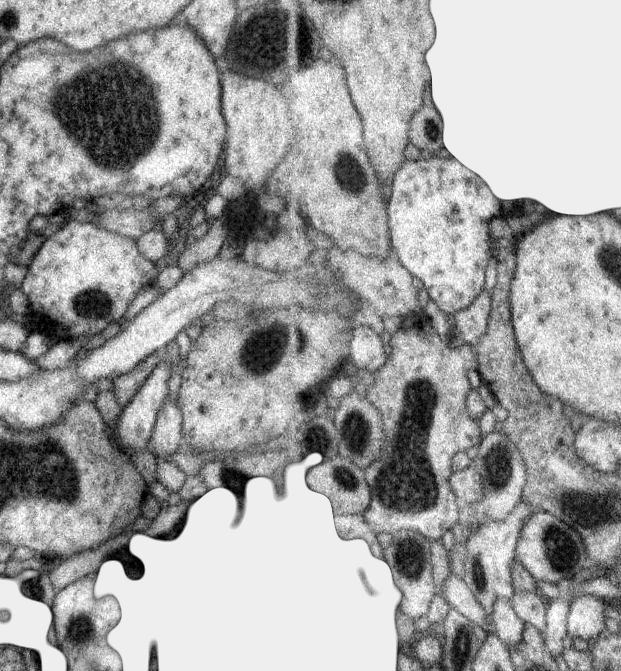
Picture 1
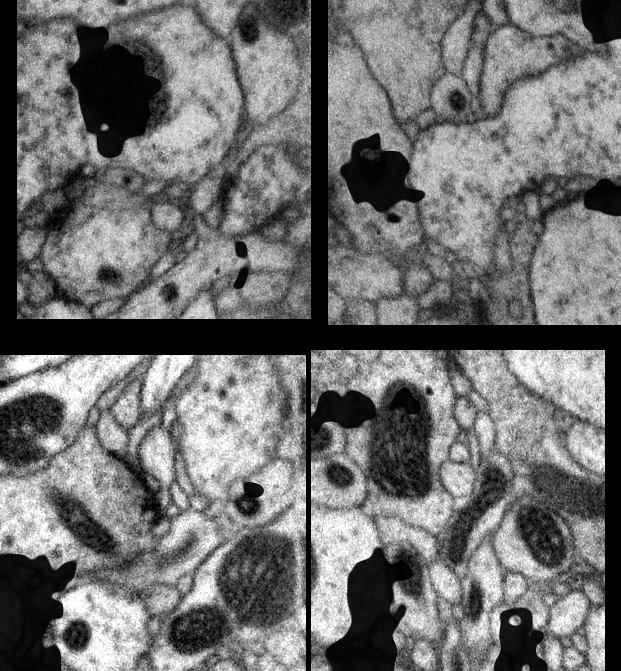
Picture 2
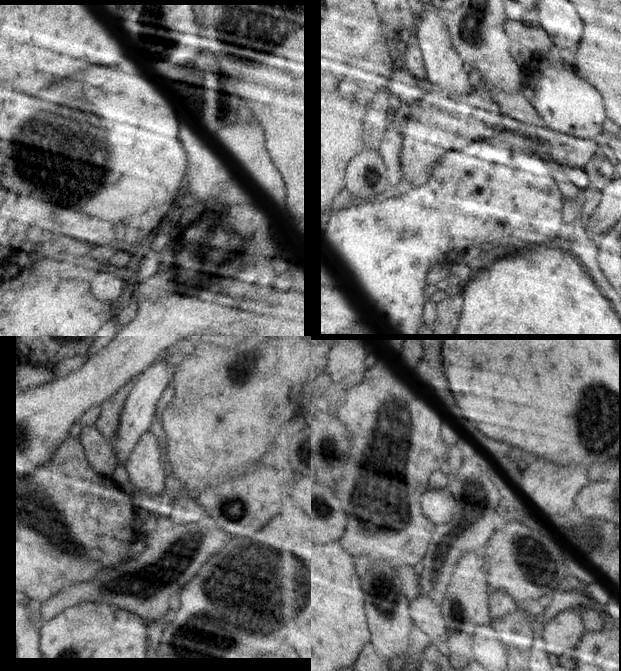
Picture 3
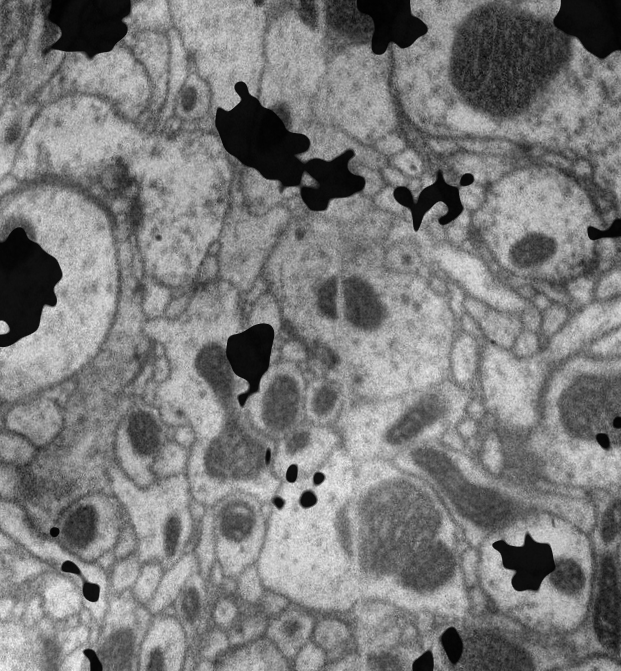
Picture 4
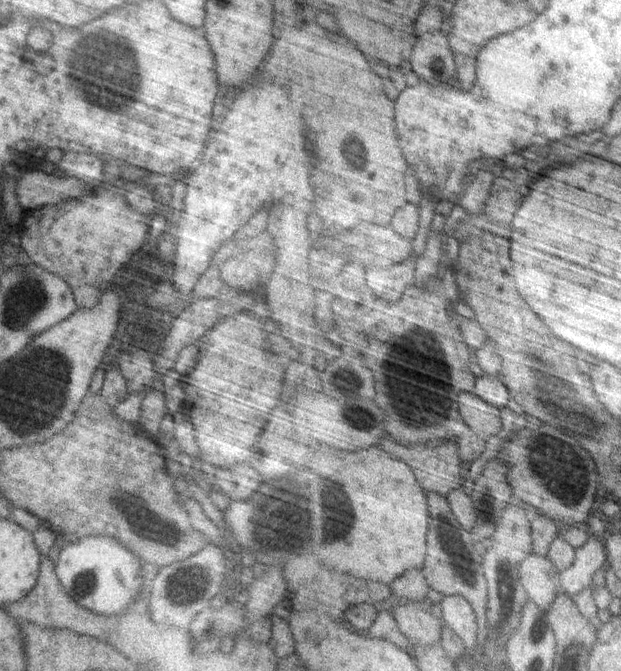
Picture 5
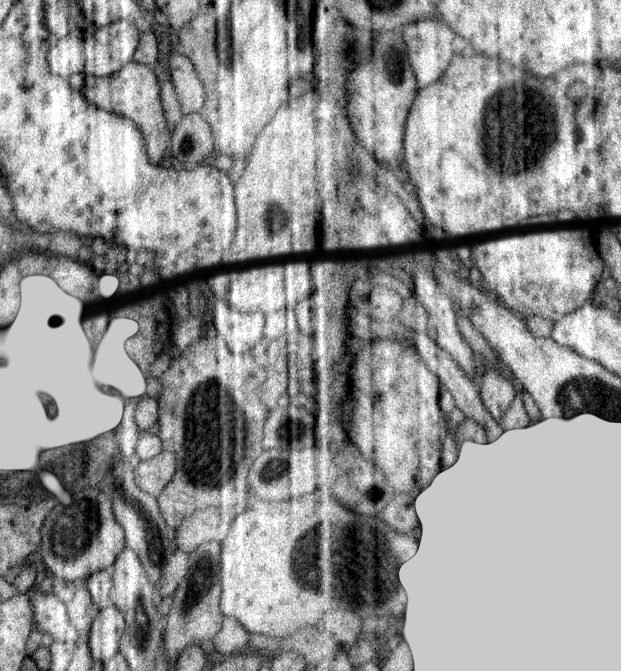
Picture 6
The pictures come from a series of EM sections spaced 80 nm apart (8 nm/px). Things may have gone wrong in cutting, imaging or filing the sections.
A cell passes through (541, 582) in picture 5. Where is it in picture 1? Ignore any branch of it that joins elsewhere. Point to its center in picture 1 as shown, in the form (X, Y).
(509, 626)

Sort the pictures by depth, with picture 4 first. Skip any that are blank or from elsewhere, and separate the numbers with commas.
4, 1, 3, 2, 6, 5

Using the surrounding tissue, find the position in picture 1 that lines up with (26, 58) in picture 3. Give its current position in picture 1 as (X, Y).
(72, 21)

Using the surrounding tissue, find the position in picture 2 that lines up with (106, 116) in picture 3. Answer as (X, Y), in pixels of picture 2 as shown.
(168, 53)

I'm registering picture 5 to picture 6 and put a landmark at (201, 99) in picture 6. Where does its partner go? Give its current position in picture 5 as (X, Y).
(419, 22)

